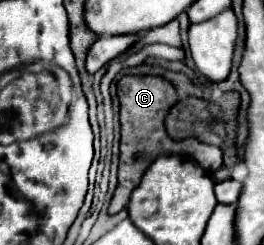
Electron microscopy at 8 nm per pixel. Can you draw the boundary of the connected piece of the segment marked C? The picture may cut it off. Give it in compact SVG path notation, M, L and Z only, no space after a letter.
M124 75L118 81L118 99L120 99L120 125L122 125L122 141L120 141L120 167L118 167L118 187L114 191L114 197L110 201L108 213L114 215L120 209L124 209L130 201L132 191L138 187L140 179L136 179L136 173L142 177L148 165L156 159L156 155L190 155L196 159L202 169L208 173L214 173L222 165L222 151L216 145L208 145L198 141L196 137L188 137L182 141L174 141L168 137L164 129L164 119L170 111L170 107L178 101L176 89L172 83L164 77L154 75Z

